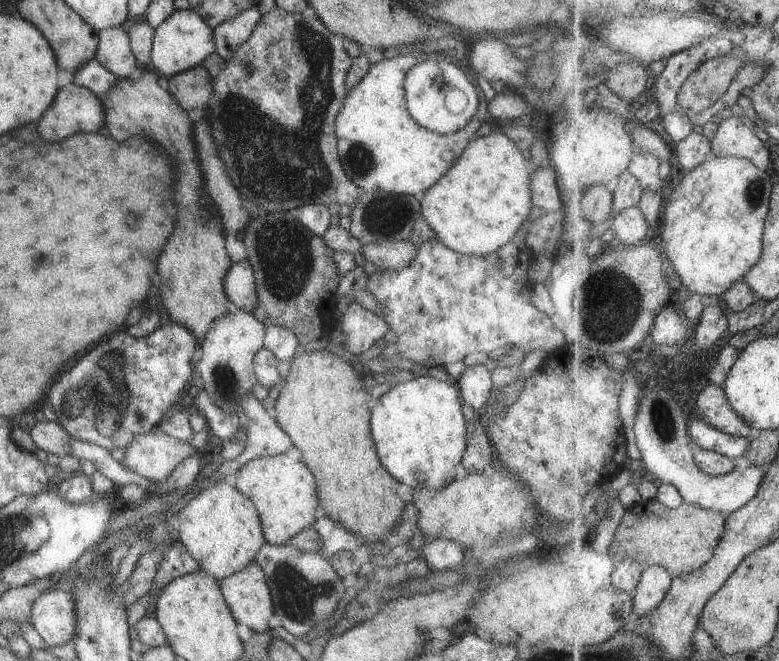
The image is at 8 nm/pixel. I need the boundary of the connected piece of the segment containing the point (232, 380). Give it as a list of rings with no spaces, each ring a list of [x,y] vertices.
[[[228,307],[228,310],[215,318],[205,332],[199,350],[201,357],[194,367],[196,382],[211,407],[220,408],[225,415],[235,415],[240,422],[245,418],[240,401],[250,394],[257,380],[253,376],[253,356],[263,347],[265,327],[251,313]]]

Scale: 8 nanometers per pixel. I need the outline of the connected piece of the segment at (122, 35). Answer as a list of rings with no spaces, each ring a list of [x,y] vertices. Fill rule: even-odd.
[[[121,25],[101,29],[98,34],[98,43],[94,52],[94,59],[117,79],[136,76],[139,65],[132,55],[128,34]]]

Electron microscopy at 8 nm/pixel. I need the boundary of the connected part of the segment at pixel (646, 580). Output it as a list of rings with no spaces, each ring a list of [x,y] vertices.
[[[648,565],[634,592],[634,617],[644,617],[655,611],[668,595],[673,579],[668,568]]]

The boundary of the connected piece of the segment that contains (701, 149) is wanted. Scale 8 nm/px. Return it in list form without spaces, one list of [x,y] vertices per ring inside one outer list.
[[[691,133],[685,140],[674,144],[676,156],[683,168],[683,171],[690,173],[701,163],[705,163],[705,156],[713,153],[712,140],[705,134]]]

